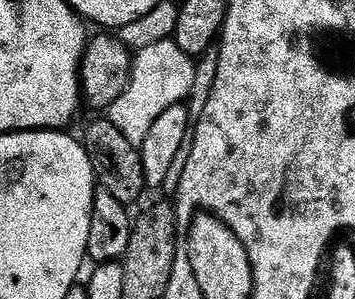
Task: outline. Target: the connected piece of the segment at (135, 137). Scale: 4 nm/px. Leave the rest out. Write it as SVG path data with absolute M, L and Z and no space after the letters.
M173 39L137 50L132 61L130 81L108 110L109 121L128 139L128 143L142 146L144 139L148 139L152 123L156 123L156 119L160 119L168 107L181 105L189 98L194 86L195 64L195 58L182 51Z

